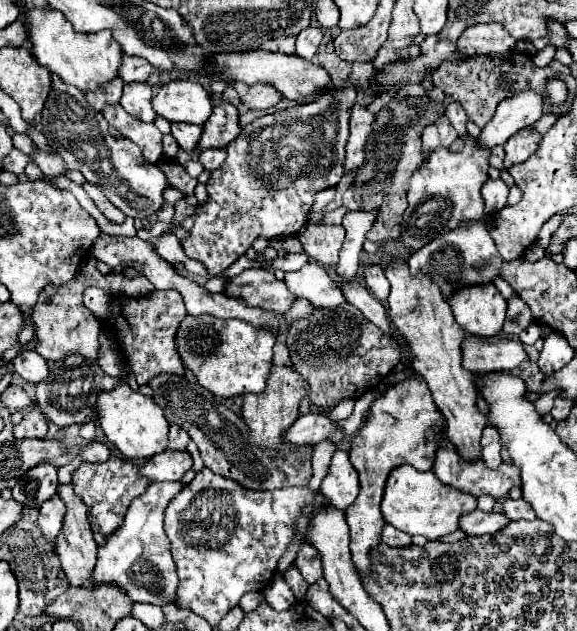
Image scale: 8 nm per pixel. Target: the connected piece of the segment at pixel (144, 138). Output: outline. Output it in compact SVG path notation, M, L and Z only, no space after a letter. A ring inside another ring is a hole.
M120 103L106 105L102 109L102 115L122 137L134 141L142 149L142 155L148 161L156 163L160 159L160 155L162 155L162 133L156 129L154 123L138 121L136 117L128 115Z

